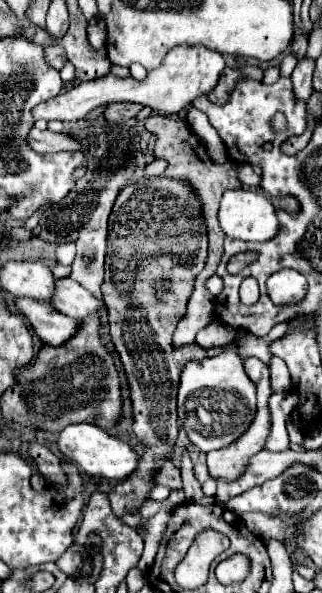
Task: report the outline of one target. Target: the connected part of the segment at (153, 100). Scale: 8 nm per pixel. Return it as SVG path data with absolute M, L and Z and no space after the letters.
M203 45L175 47L175 51L167 53L161 67L149 71L143 81L137 81L133 77L119 79L113 73L105 75L101 79L83 81L83 83L75 85L73 89L69 89L67 93L59 93L57 97L51 97L45 103L39 103L37 107L33 107L33 119L35 121L39 121L39 119L77 121L77 119L83 119L97 105L111 103L111 101L131 101L131 103L141 103L145 107L151 107L153 111L179 113L189 103L193 103L199 95L205 95L215 87L223 67L225 67L225 59L215 49L207 49Z

